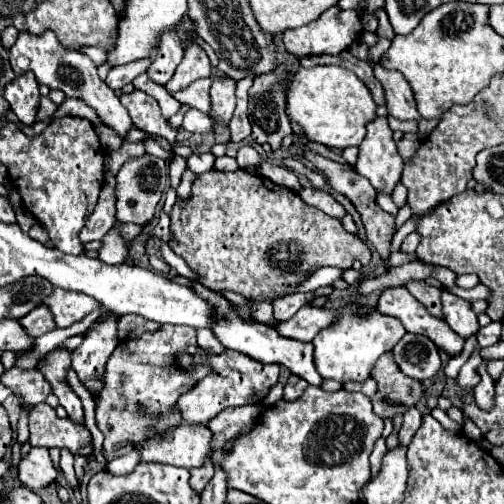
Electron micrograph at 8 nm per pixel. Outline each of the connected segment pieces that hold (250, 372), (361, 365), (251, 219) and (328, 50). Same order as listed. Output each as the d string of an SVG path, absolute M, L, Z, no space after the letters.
M198 349L196 357L180 357L180 365L190 367L190 363L208 363L214 371L212 375L204 377L196 383L188 393L184 393L178 401L178 409L182 413L182 419L186 423L208 423L212 417L216 417L222 409L228 407L242 407L242 405L256 405L260 403L268 391L278 381L278 365L264 365L260 361L252 361L250 357L244 357L244 353L236 353L226 349L222 355L212 355L208 351Z
M346 307L344 313L326 329L314 337L314 363L324 379L344 381L364 381L372 373L372 365L378 357L390 351L406 333L402 323L396 317L382 315L376 307L362 307L358 313L352 307Z
M244 169L234 173L206 171L198 175L188 201L176 201L172 209L170 231L174 235L170 241L172 251L200 275L198 281L204 287L214 291L230 289L244 297L256 297L264 301L272 301L274 293L278 291L292 293L296 285L300 285L320 267L350 269L354 261L360 261L362 267L366 267L372 259L370 247L358 235L348 233L338 219L306 205L294 191L278 187L266 177L260 179L258 175L248 175Z
M332 7L328 11L324 11L316 21L296 27L296 29L288 29L282 35L284 47L290 55L294 55L296 59L308 57L308 55L336 55L344 49L348 49L352 45L352 41L358 39L358 31L362 29L358 13L354 9L348 11L340 11L338 7Z

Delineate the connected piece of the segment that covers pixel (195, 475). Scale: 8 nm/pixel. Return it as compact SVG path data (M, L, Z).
M208 459L200 469L192 469L190 471L190 485L196 493L200 493L204 489L204 485L212 479L212 473L214 473L214 465L212 461Z

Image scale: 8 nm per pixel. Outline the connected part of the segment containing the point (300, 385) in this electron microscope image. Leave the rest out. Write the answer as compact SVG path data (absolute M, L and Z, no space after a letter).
M290 375L288 383L284 385L282 401L296 401L296 399L300 399L306 387L308 387L308 383L306 383L304 379L300 379L300 377L292 377L292 375Z

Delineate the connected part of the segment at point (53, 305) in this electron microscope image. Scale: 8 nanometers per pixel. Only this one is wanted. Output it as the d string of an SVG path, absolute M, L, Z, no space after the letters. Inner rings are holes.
M54 289L48 297L42 299L42 305L46 305L50 309L56 327L70 327L72 323L76 323L82 317L86 317L88 313L92 313L96 309L98 301L84 293Z

